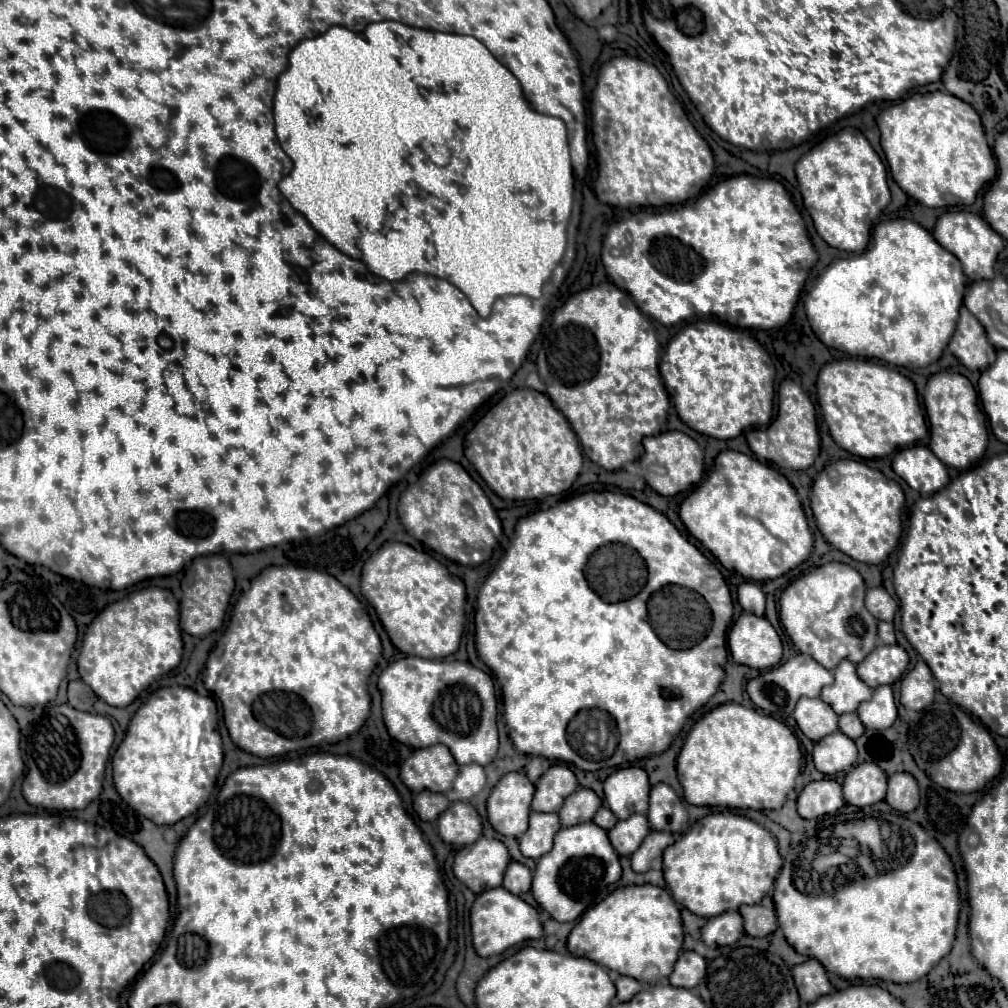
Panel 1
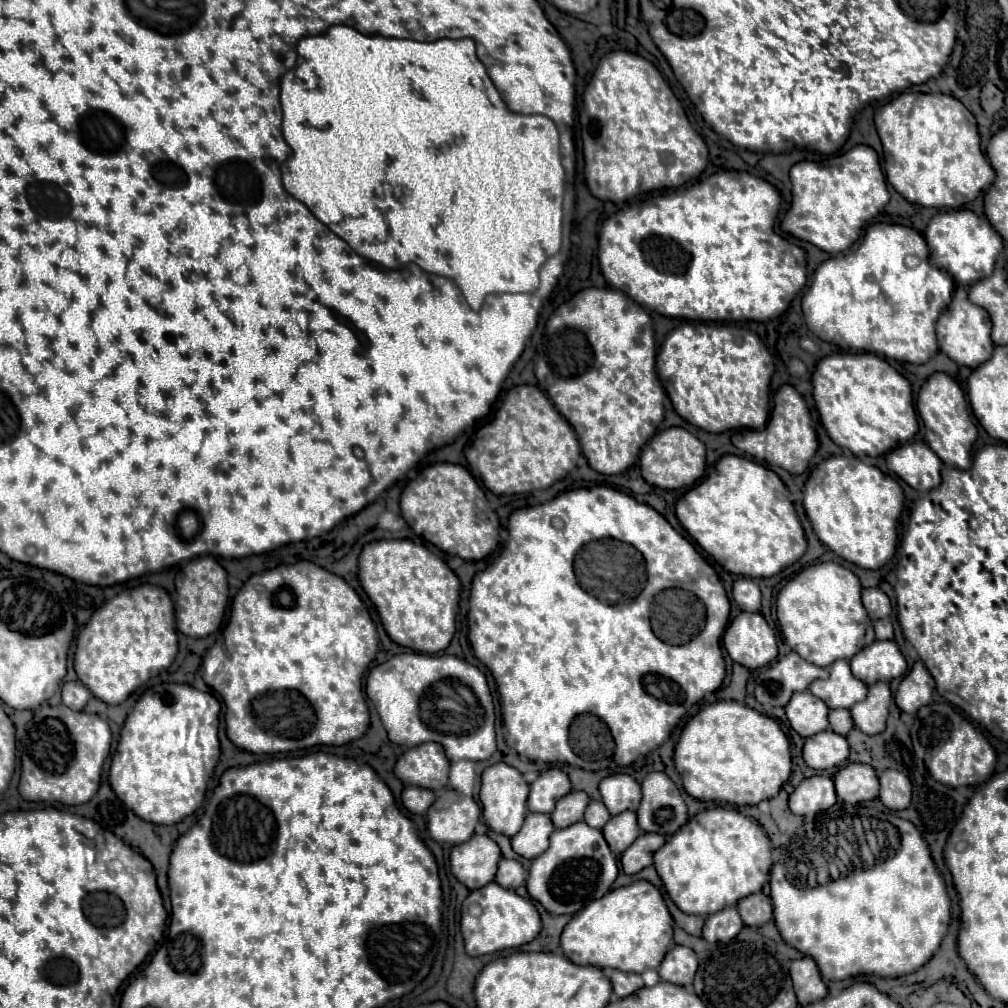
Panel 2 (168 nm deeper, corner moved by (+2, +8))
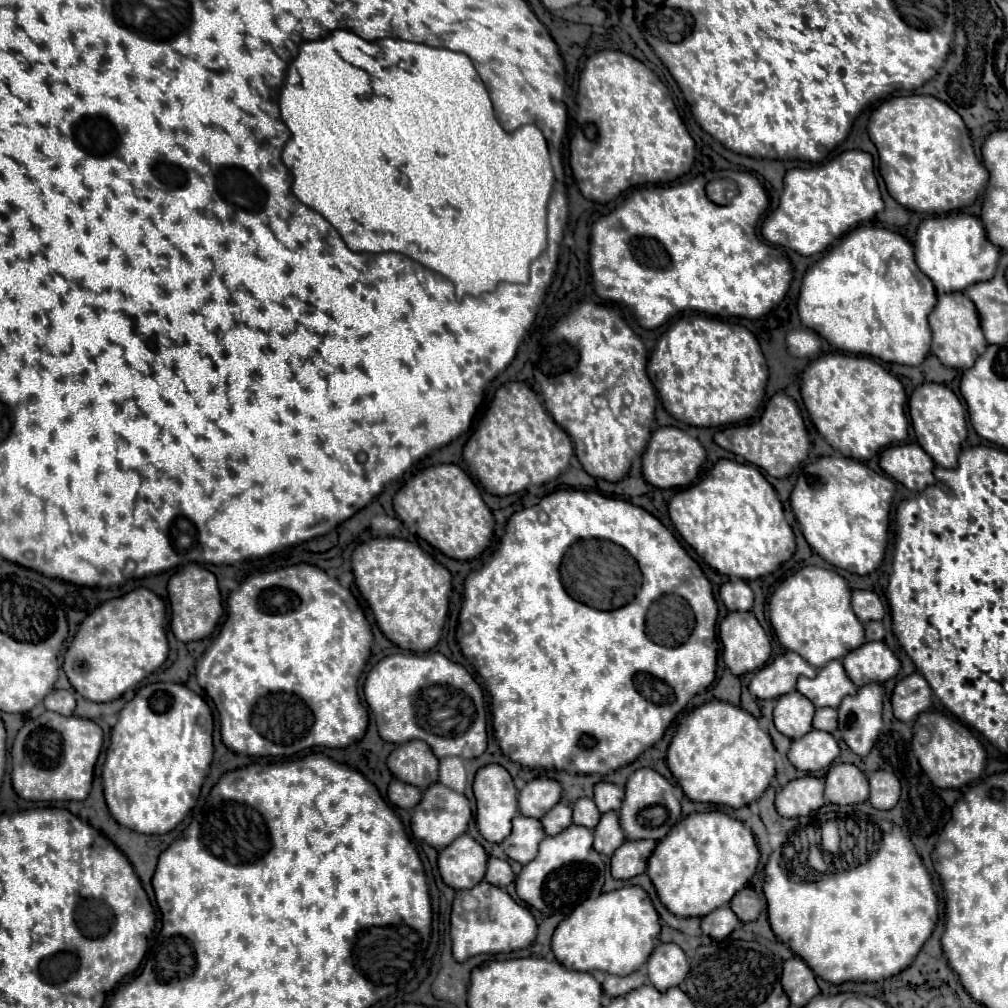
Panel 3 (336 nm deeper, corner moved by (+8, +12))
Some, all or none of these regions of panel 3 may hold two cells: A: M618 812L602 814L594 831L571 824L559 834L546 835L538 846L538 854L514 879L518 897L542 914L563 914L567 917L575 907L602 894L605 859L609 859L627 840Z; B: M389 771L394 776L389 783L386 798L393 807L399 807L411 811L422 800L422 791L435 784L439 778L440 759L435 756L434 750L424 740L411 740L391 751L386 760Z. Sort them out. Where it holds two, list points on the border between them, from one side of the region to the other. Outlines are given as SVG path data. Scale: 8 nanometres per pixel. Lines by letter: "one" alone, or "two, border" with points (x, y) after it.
A: two, border (594, 831), (592, 846), (605, 858)
B: two, border (394, 779), (397, 778), (415, 785), (421, 791)

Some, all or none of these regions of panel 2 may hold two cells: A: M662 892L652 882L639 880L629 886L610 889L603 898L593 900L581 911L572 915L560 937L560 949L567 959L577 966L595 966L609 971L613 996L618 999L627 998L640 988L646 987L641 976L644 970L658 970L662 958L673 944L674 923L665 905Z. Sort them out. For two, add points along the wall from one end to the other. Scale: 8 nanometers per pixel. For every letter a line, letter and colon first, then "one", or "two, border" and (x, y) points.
A: two, border (608, 970), (615, 968), (635, 972), (640, 975)

